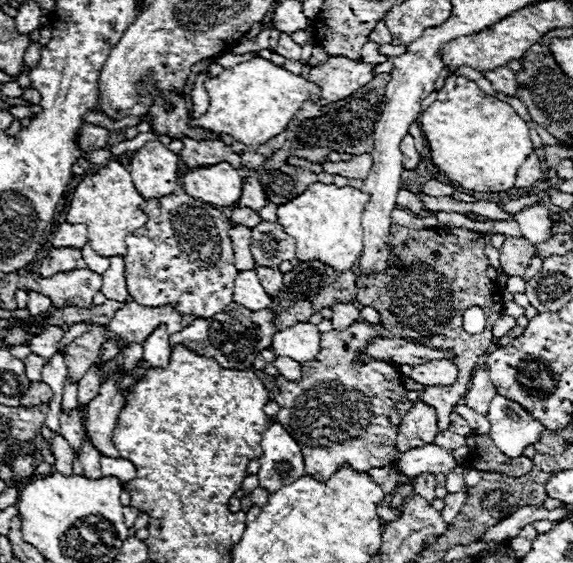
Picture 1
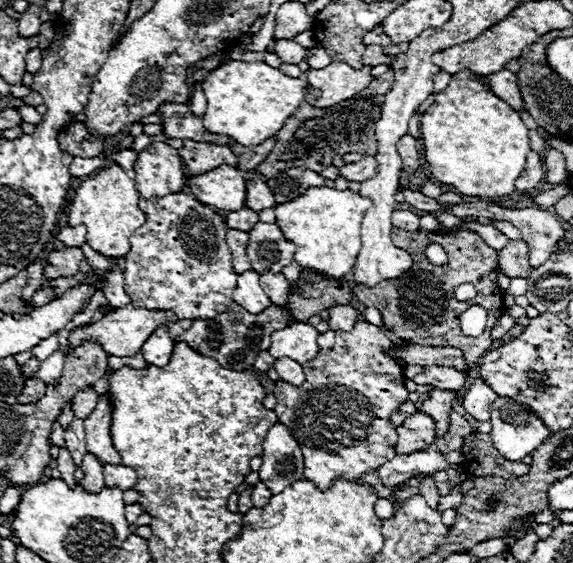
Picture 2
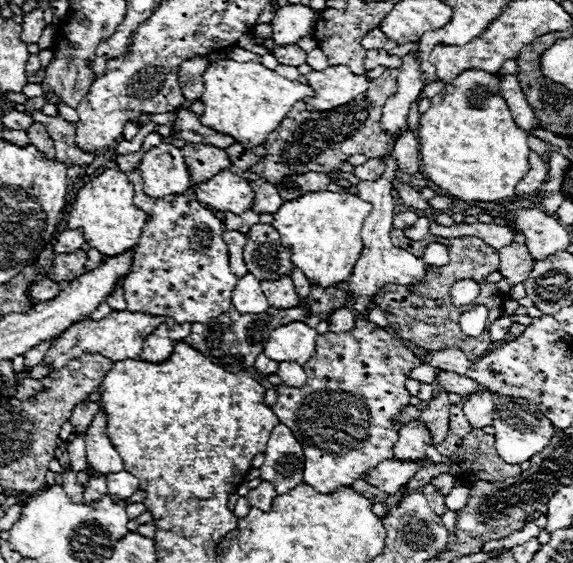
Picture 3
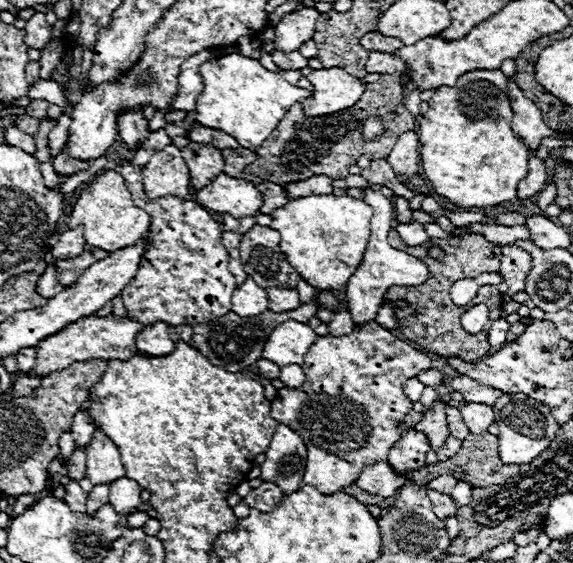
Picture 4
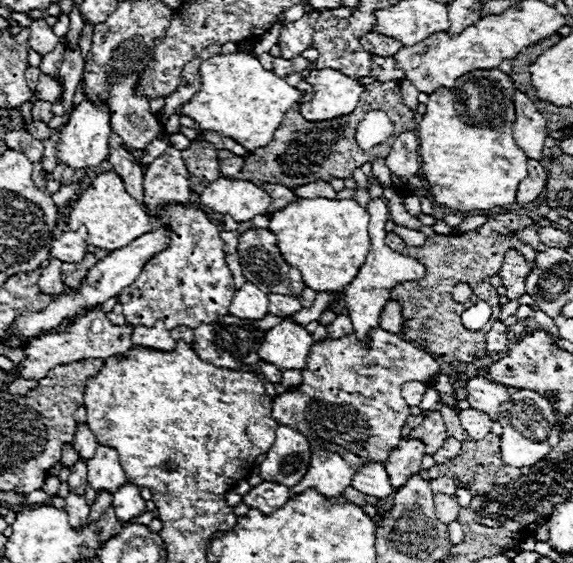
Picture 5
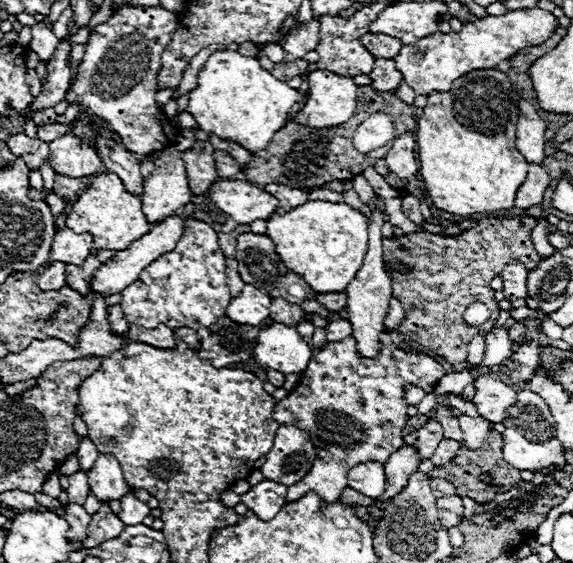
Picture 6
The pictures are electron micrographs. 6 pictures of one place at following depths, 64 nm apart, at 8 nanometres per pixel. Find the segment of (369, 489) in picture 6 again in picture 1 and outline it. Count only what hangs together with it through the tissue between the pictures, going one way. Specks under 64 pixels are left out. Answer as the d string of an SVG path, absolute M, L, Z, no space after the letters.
M424 444L420 448L412 448L398 456L400 474L414 478L418 472L434 472L434 474L448 474L458 468L458 462L450 452L436 444Z

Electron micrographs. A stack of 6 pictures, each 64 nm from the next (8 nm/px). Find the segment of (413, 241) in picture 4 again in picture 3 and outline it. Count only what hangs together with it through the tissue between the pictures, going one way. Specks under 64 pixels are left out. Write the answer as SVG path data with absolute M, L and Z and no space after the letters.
M420 216L418 222L416 222L412 228L404 230L404 234L406 234L410 240L420 240L420 238L424 238L424 236L430 234L430 222L432 222L432 218Z

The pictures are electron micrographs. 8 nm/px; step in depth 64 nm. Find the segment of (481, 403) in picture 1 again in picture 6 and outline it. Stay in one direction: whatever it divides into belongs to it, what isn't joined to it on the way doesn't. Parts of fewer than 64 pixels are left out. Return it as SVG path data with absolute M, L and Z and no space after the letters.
M460 414L458 416L460 420L460 428L464 432L464 442L468 448L478 448L478 444L482 444L482 440L486 438L486 434L492 430L492 424L488 420L484 420L482 416L466 416L466 414Z

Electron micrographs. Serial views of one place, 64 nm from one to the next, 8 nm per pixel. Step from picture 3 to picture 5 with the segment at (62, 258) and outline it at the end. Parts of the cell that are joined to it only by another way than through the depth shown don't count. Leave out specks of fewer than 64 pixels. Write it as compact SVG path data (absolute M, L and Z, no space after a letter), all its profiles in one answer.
M86 254L78 264L76 262L64 262L62 264L62 282L68 288L78 288L78 284L82 282L82 276L86 276L86 272L96 264L96 256L94 254Z

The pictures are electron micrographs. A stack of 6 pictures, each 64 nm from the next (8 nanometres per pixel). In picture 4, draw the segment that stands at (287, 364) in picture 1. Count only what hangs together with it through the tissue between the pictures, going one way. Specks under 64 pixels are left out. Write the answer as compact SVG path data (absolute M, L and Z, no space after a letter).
M288 364L288 366L282 366L282 368L280 368L280 380L282 380L284 386L288 386L288 388L300 388L300 386L306 382L306 376L304 376L302 366L298 366L298 364Z

